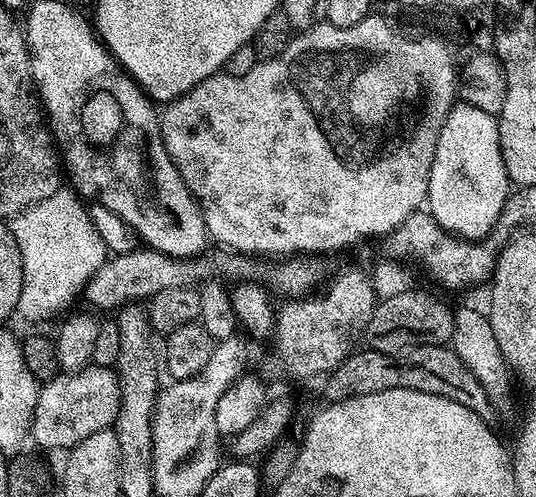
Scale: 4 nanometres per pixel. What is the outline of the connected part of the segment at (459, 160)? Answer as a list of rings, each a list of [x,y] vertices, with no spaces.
[[[457,101],[438,132],[428,177],[427,213],[450,234],[482,240],[501,221],[510,197],[510,179],[500,151],[497,115]]]

